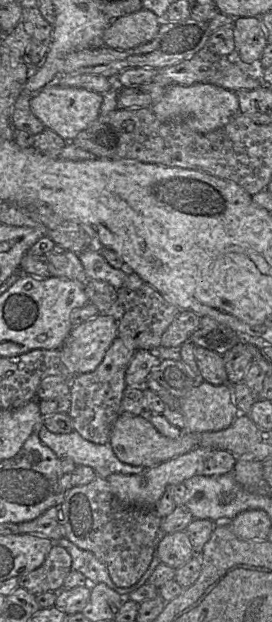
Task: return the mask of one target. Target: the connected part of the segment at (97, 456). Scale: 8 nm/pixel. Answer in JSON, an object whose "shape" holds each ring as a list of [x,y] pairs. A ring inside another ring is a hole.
{"shape":[[[45,426],[39,431],[41,442],[49,447],[59,459],[70,458],[76,466],[89,466],[95,471],[96,477],[106,479],[111,474],[121,473],[125,475],[141,474],[145,468],[142,466],[133,466],[121,462],[115,455],[110,442],[105,444],[96,444],[84,439],[77,431],[73,430],[66,434],[56,434],[50,432]]]}

